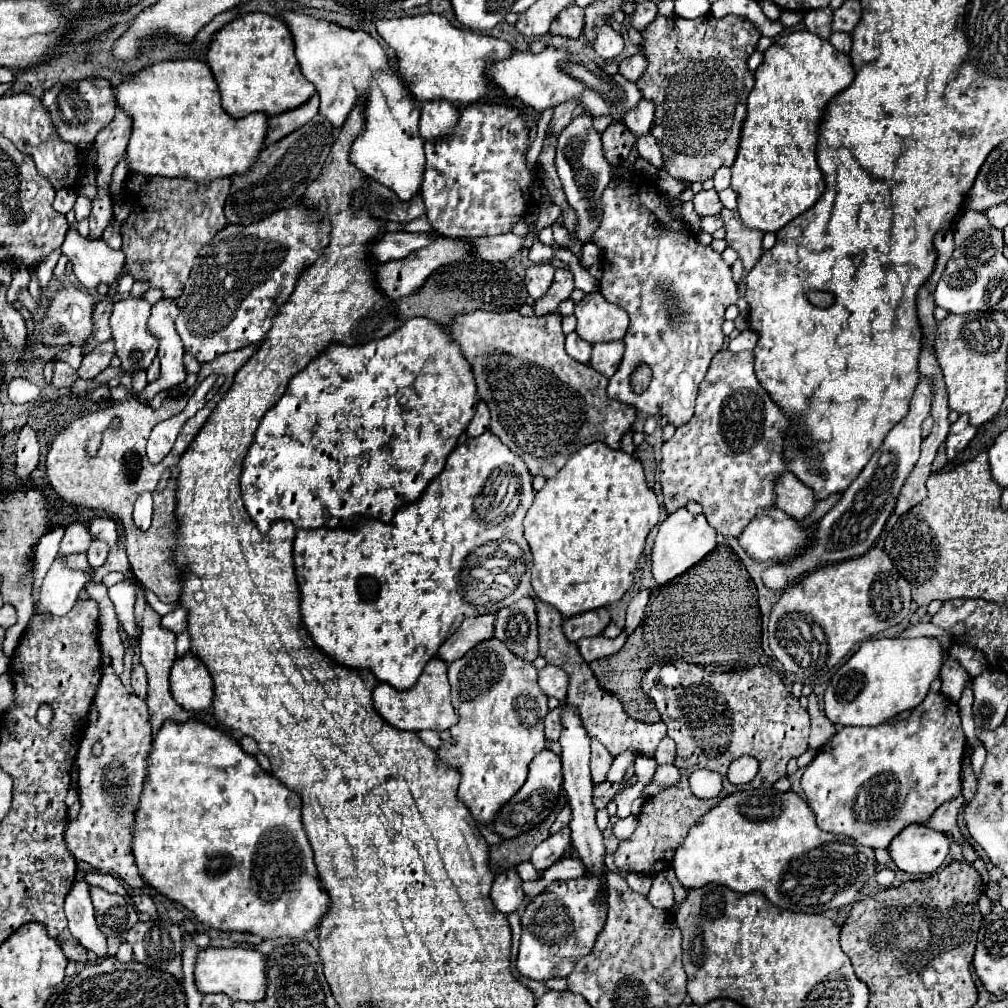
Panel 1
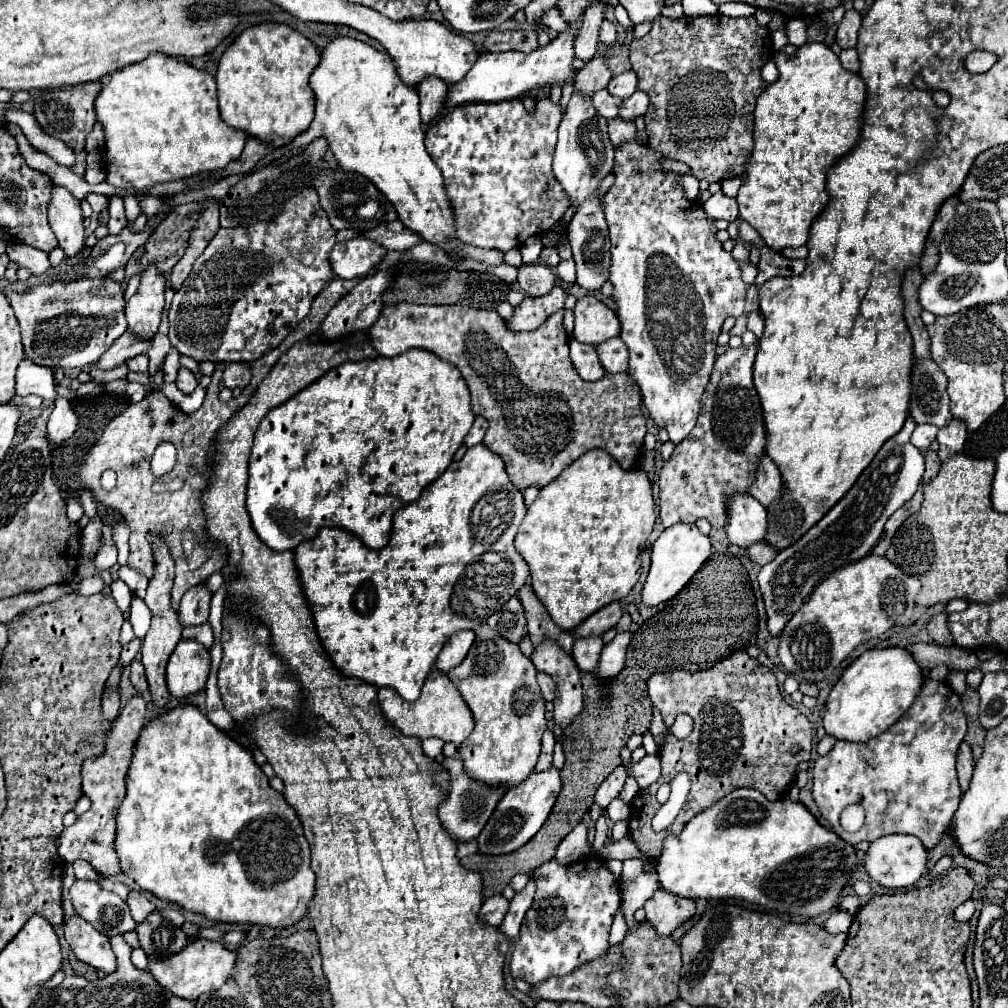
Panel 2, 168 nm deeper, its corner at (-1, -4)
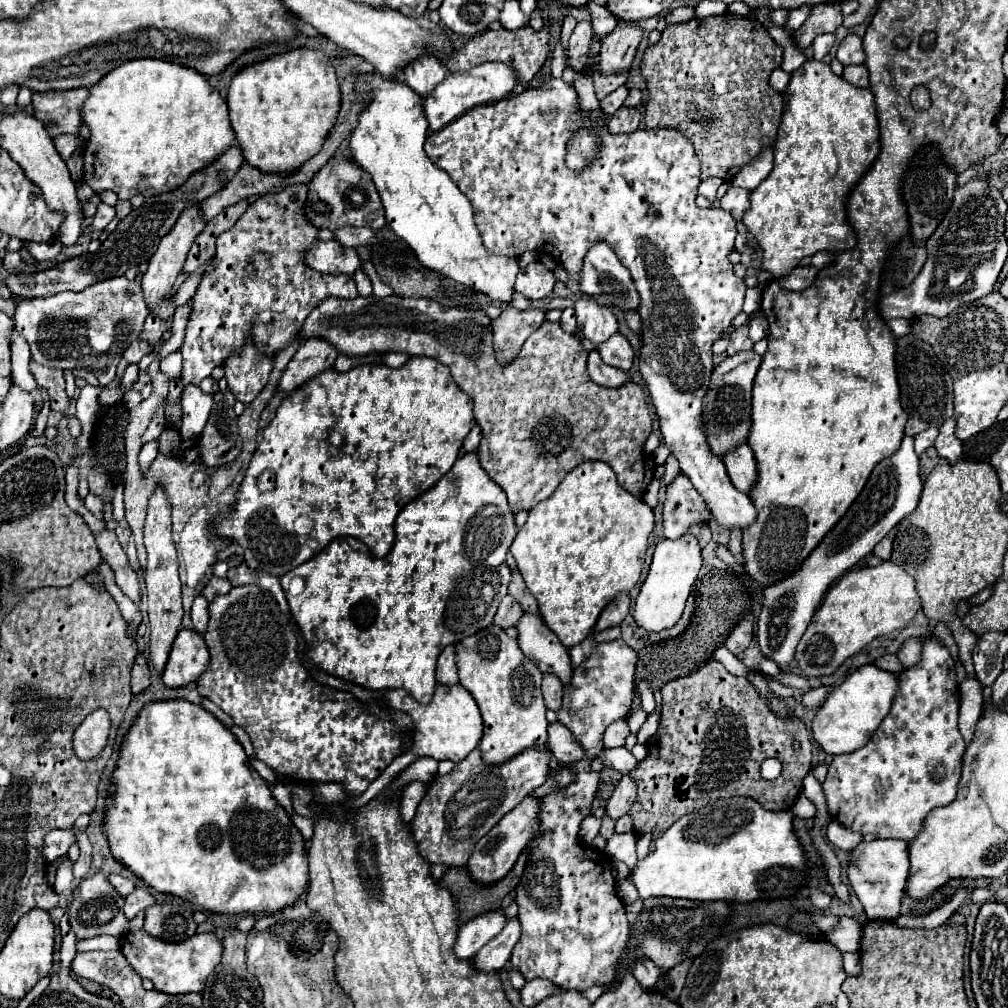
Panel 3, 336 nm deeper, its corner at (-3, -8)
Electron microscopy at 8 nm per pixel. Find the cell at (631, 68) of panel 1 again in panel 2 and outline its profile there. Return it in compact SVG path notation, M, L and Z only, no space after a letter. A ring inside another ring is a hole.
M634 70L614 76L608 84L608 92L618 98L628 98L634 90L636 90L636 72Z

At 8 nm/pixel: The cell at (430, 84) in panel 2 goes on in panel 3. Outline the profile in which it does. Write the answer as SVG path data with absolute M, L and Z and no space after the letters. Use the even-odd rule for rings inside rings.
M424 56L416 60L412 66L404 70L404 82L422 98L428 96L428 92L434 90L444 78L446 78L446 66L440 64L434 56Z

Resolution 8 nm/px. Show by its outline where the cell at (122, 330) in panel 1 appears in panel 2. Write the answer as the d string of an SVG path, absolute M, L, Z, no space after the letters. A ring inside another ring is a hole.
M152 264L146 266L142 270L142 280L136 294L126 302L128 328L140 338L152 338L160 326L164 310L164 290L164 274Z

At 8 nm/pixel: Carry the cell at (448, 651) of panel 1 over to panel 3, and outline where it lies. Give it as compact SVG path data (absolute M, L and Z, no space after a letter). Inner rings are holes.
M450 644L442 650L438 658L438 668L436 668L436 678L442 684L456 684L458 682L458 672L456 672L456 644Z

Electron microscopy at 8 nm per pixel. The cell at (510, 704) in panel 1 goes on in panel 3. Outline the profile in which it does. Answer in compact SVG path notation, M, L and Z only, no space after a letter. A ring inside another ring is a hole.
M492 624L458 642L456 662L460 684L474 696L484 720L484 736L478 746L482 762L504 764L524 750L534 748L534 744L544 746L548 742L546 706L540 692L542 672L530 662L530 658L524 658L514 638Z

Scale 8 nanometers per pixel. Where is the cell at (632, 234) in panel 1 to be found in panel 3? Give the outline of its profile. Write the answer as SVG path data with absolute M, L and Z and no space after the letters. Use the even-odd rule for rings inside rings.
M552 78L540 88L528 88L522 94L468 110L440 132L432 132L426 138L424 150L430 160L468 196L474 208L476 228L490 254L518 258L528 250L538 252L540 248L540 252L550 254L568 270L572 278L566 286L570 292L579 294L578 274L584 252L598 240L606 240L610 244L618 260L630 270L640 294L640 374L660 418L664 444L678 458L680 470L688 474L694 488L708 502L716 522L726 530L746 530L750 522L756 520L756 508L752 506L750 496L740 494L732 486L728 472L724 470L724 462L710 452L702 432L702 398L714 370L710 348L714 340L732 326L736 314L742 312L746 294L746 284L734 274L734 266L728 258L738 234L736 220L722 208L696 206L694 200L700 184L700 162L694 154L692 142L672 128L636 130L632 134L612 136L604 126L598 130L602 138L598 160L582 172L570 172L564 164L566 144L584 122L574 86Z

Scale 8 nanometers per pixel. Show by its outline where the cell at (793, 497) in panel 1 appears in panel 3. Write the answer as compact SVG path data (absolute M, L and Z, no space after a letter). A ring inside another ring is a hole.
M748 444L738 446L736 450L732 450L724 456L724 464L726 464L732 484L740 492L750 494L752 486L756 486L756 482L758 482L758 466L756 466L752 448Z

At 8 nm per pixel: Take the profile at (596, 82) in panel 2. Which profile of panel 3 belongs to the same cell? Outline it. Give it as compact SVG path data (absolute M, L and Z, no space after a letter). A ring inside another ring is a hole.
M618 24L616 30L602 40L602 50L598 56L600 74L608 76L628 72L640 40L642 28L634 24Z

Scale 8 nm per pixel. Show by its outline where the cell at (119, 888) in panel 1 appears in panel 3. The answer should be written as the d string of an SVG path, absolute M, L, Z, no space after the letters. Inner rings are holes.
M111 874L109 876L109 881L112 882L112 885L115 886L118 893L124 898L135 888L135 884L132 880L119 874Z

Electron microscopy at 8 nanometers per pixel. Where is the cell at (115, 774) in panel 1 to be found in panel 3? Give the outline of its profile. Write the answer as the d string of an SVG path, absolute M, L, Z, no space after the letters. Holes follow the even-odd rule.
M52 830L46 838L44 838L44 858L48 862L60 858L60 856L66 856L68 848L76 842L76 836L74 832L70 830Z

